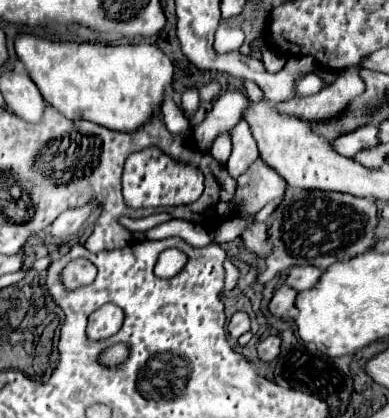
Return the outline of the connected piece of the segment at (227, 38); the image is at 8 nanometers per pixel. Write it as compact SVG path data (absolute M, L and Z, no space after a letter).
M218 27L216 29L214 51L218 55L226 55L230 51L238 51L242 43L244 43L244 35L242 35L240 29L226 29L226 27Z

